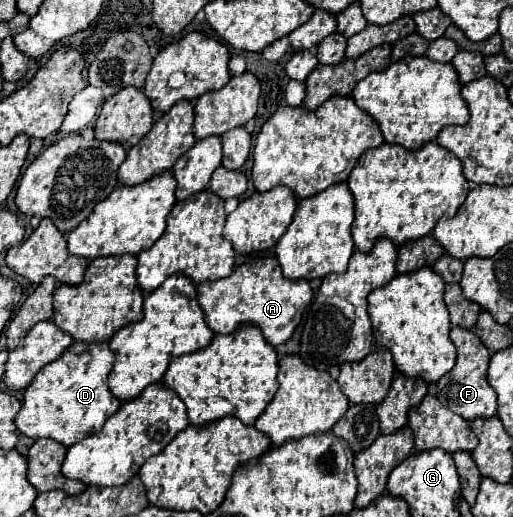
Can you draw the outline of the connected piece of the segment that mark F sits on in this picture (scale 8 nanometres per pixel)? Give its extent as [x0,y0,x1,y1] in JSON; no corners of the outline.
[434,328,496,422]

